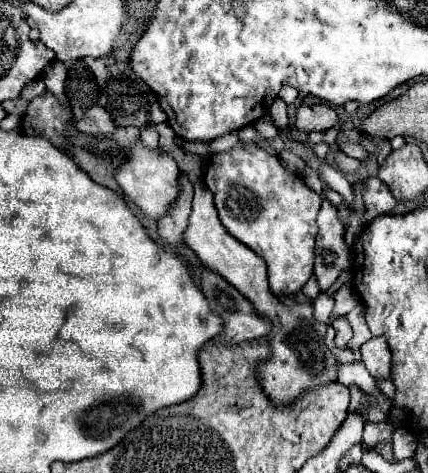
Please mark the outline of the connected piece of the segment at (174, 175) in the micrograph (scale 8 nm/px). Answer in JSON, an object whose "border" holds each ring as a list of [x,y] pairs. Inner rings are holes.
{"border":[[[138,142],[138,146],[134,146],[134,150],[130,150],[130,158],[116,170],[116,182],[120,184],[124,196],[134,202],[144,216],[158,220],[162,218],[170,206],[174,204],[174,200],[180,194],[180,170],[176,166],[176,162],[166,154],[166,152],[154,152],[148,150],[142,142]]]}

